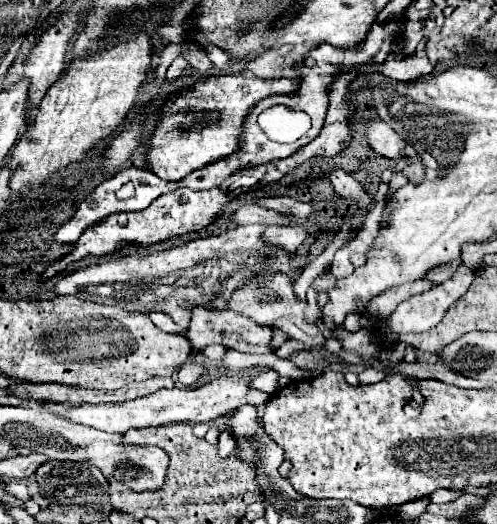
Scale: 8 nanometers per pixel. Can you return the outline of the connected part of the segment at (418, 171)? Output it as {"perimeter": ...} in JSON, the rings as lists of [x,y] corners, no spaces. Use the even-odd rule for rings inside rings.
{"perimeter":[[[413,157],[413,161],[403,169],[403,173],[409,177],[409,181],[413,183],[419,183],[425,175],[425,165],[423,165],[423,159],[421,157]]]}

